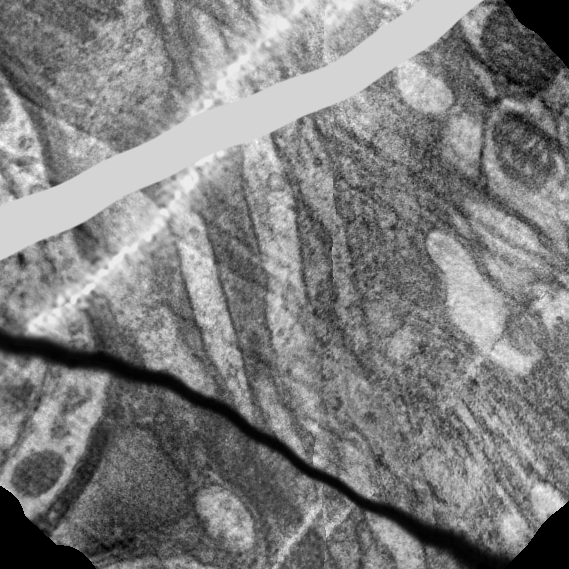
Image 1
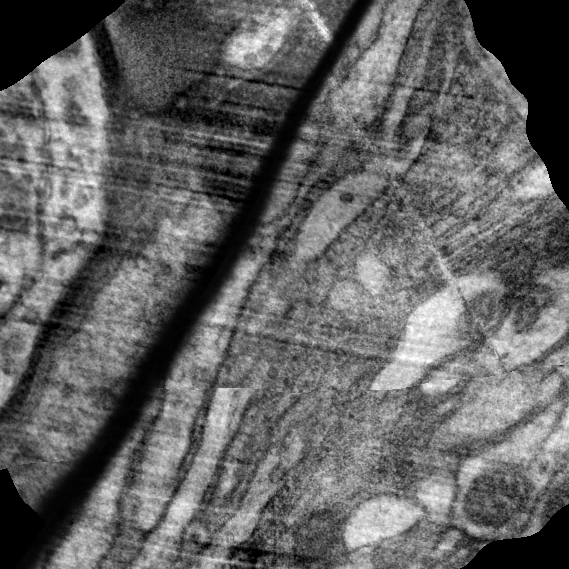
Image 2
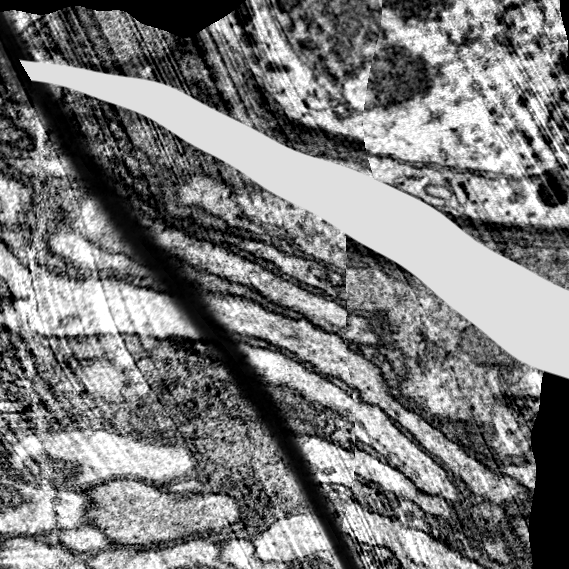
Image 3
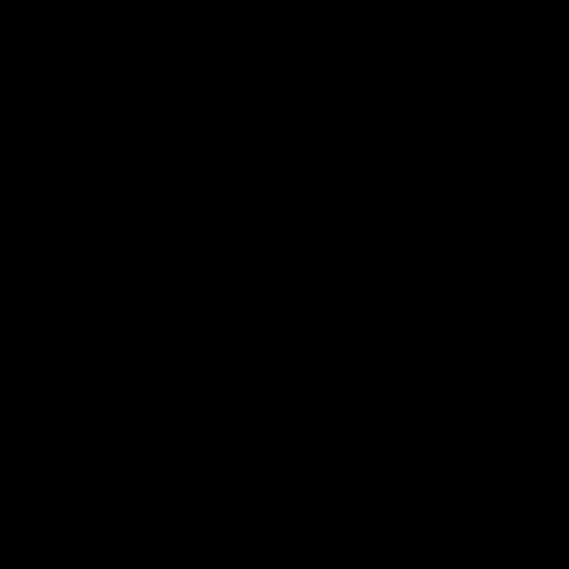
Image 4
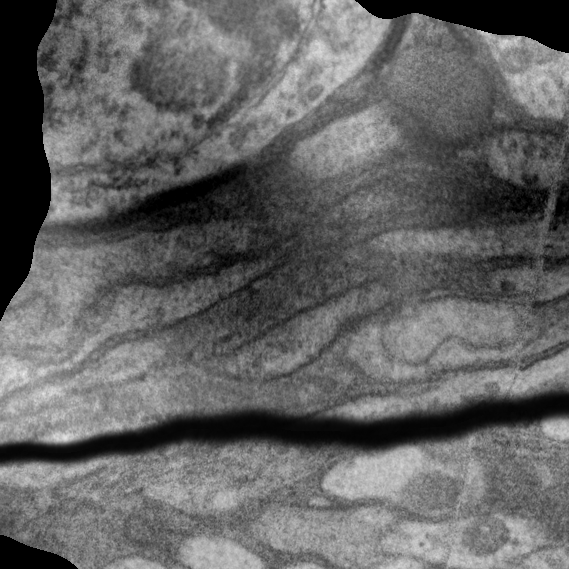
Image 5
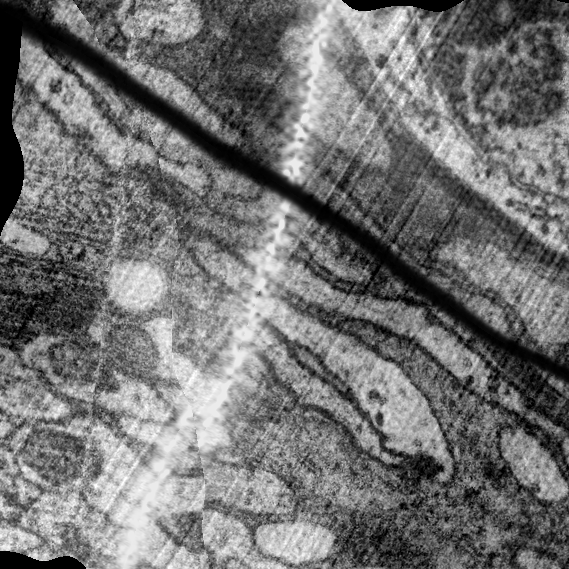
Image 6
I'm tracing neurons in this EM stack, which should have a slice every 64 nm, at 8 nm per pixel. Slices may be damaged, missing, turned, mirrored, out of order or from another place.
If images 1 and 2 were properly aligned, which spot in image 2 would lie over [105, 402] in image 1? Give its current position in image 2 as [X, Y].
[110, 127]

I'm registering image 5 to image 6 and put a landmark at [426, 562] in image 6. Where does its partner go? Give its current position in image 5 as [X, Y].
[98, 536]

